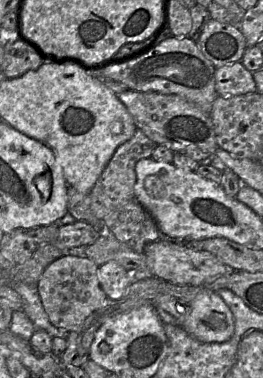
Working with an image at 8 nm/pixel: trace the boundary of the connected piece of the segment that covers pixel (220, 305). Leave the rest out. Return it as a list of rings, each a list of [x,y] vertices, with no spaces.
[[[206,290],[195,296],[189,304],[184,330],[203,343],[223,343],[234,333],[234,317],[217,292]]]

